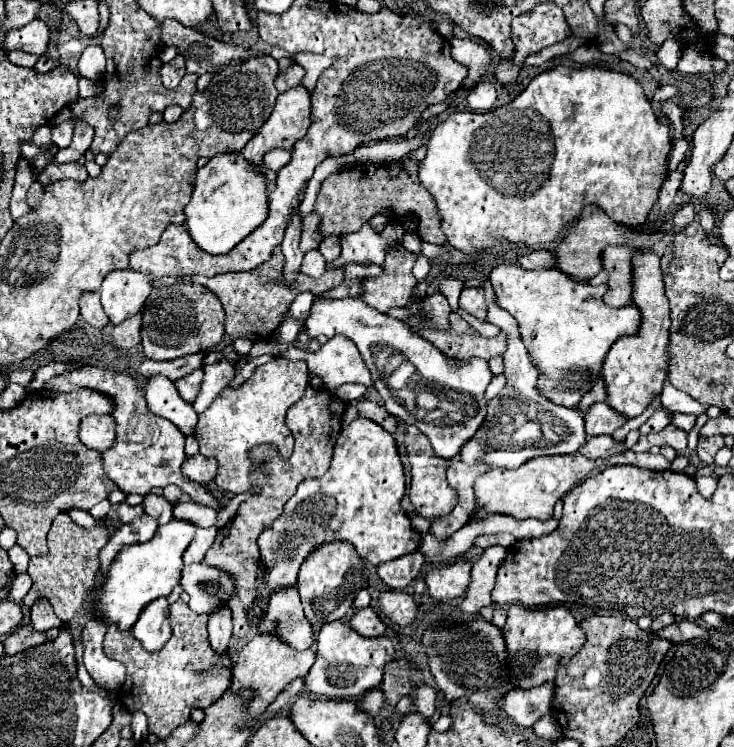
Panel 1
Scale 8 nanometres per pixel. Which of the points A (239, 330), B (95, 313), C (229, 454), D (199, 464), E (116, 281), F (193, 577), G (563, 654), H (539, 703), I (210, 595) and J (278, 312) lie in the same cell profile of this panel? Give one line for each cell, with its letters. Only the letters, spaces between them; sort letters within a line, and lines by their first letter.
A J
B
C
D
E
F I
G
H

